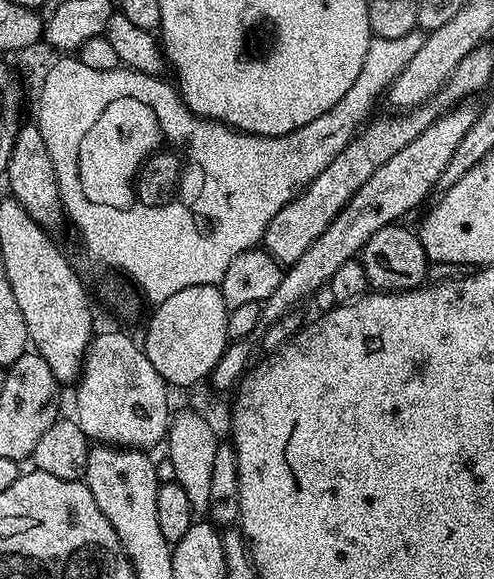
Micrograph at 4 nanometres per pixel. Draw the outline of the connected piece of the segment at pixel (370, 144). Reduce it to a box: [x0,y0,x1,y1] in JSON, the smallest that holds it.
[264,105,435,265]

